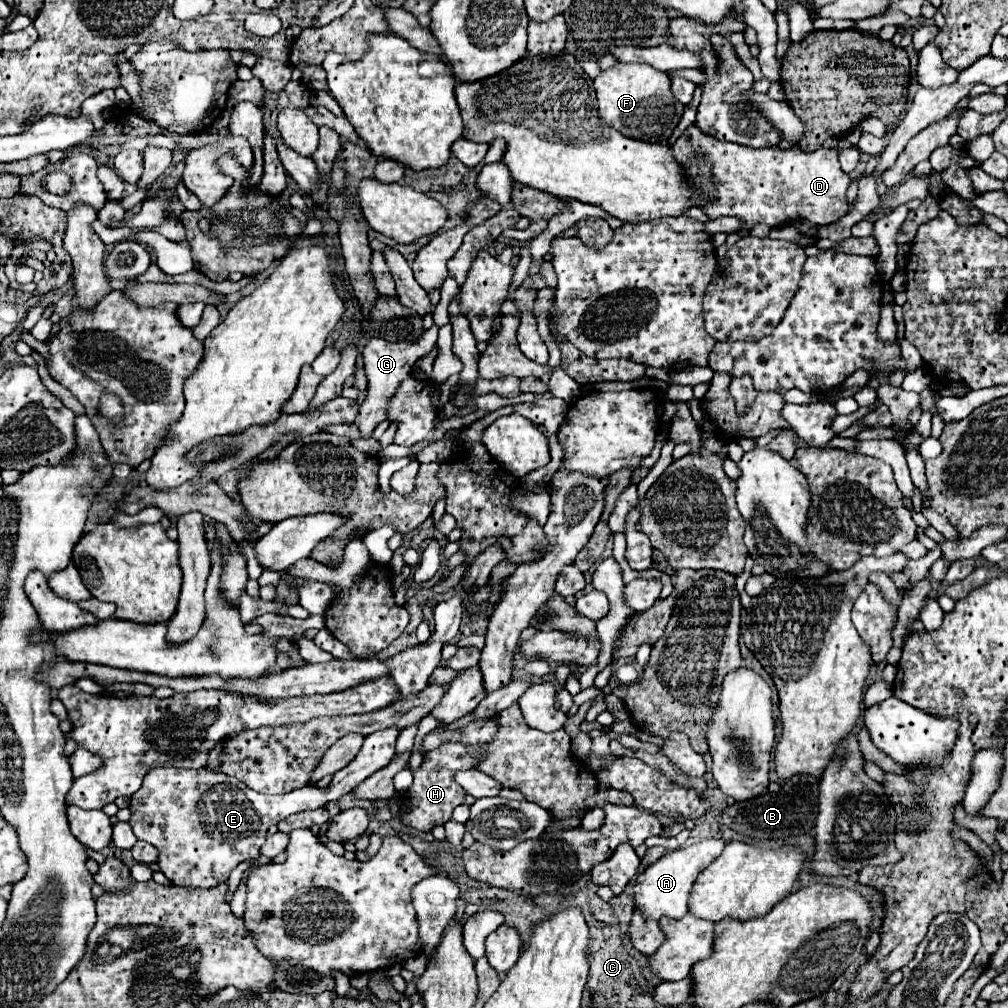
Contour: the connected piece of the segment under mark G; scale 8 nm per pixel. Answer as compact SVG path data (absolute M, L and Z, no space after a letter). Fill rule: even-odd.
M434 325L422 335L420 343L418 341L416 343L392 343L392 341L386 341L382 337L374 337L374 335L368 335L368 333L364 335L366 345L364 345L364 351L362 351L362 359L364 359L364 369L366 369L366 377L368 377L368 397L360 405L360 413L354 421L354 425L360 431L360 437L370 437L372 431L376 429L376 425L386 419L388 399L394 395L398 383L410 373L414 363L434 349L436 337L438 337L438 329L434 329Z

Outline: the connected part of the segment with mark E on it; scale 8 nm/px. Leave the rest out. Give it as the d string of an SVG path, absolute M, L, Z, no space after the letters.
M386 727L370 733L356 759L340 769L326 789L306 785L286 795L262 795L242 781L202 769L154 767L148 771L142 787L130 801L130 825L138 839L152 843L158 849L158 867L172 885L186 889L208 889L228 879L230 871L244 859L258 857L266 833L272 825L292 813L324 807L328 801L340 799L354 791L358 783L374 771L386 767L394 757L398 727Z

